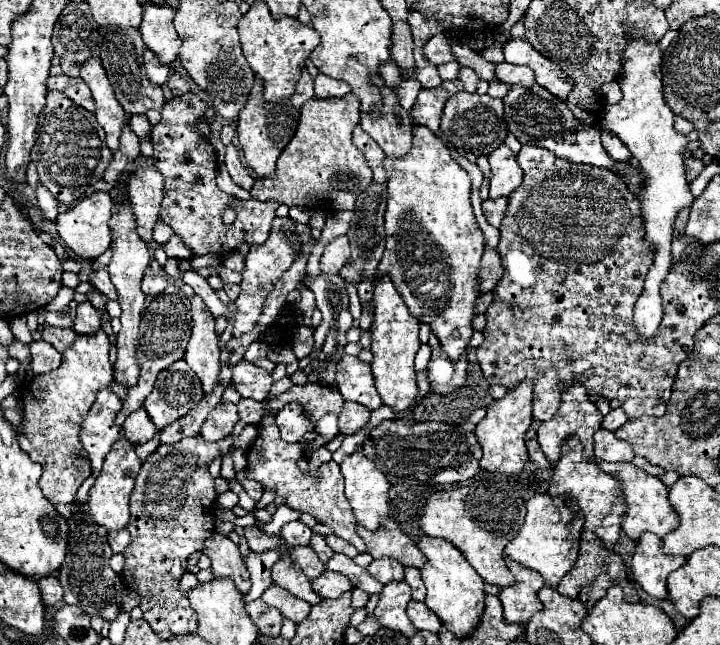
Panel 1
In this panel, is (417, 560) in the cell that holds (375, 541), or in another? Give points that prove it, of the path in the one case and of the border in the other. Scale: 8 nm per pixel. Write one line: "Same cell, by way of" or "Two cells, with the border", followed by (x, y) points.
Same cell, by way of (396, 550)

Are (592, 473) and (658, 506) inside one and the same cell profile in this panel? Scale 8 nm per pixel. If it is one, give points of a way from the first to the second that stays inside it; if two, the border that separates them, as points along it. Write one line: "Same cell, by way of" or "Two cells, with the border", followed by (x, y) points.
Two cells, with the border (597, 461), (598, 466), (602, 470), (622, 481), (627, 512), (622, 522), (621, 531)

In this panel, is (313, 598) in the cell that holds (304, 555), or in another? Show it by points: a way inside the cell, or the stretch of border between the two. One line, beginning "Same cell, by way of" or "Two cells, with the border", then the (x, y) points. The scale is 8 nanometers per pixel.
Two cells, with the border (287, 551), (290, 553), (291, 557), (298, 563), (298, 566), (300, 566), (300, 568), (304, 571), (304, 574), (311, 581)

